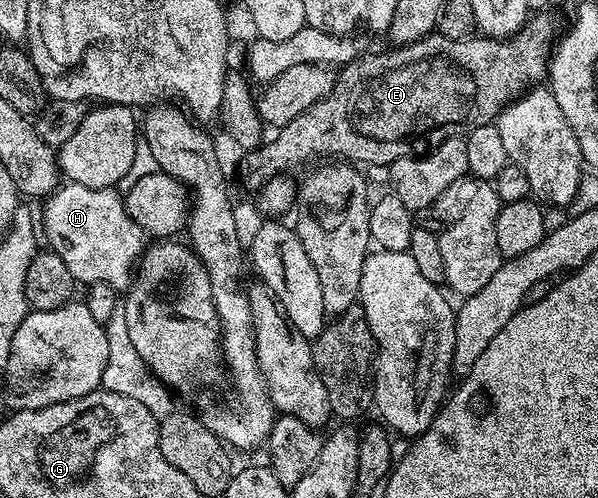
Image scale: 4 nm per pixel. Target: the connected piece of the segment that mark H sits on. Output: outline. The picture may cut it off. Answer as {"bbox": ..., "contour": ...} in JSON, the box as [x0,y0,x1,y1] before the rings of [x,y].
{"bbox":[39,182,147,292],"contour":[[[69,182],[58,185],[52,194],[44,199],[45,211],[39,214],[39,226],[43,238],[49,241],[48,249],[67,264],[74,283],[85,282],[91,287],[102,282],[116,292],[129,289],[130,281],[135,273],[135,267],[147,246],[146,235],[134,224],[125,211],[125,199],[116,189],[92,190],[83,184]]]}

